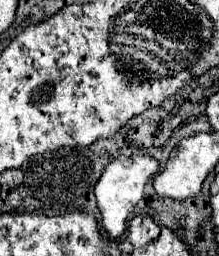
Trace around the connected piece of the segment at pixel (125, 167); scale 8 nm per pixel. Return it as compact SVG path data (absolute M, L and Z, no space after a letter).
M141 155L141 157L127 157L127 159L115 159L111 161L101 179L95 185L95 197L97 197L97 207L101 211L101 221L103 227L107 229L111 239L119 239L125 229L127 229L127 217L135 209L135 205L143 199L143 187L145 183L159 171L159 161L151 155Z

